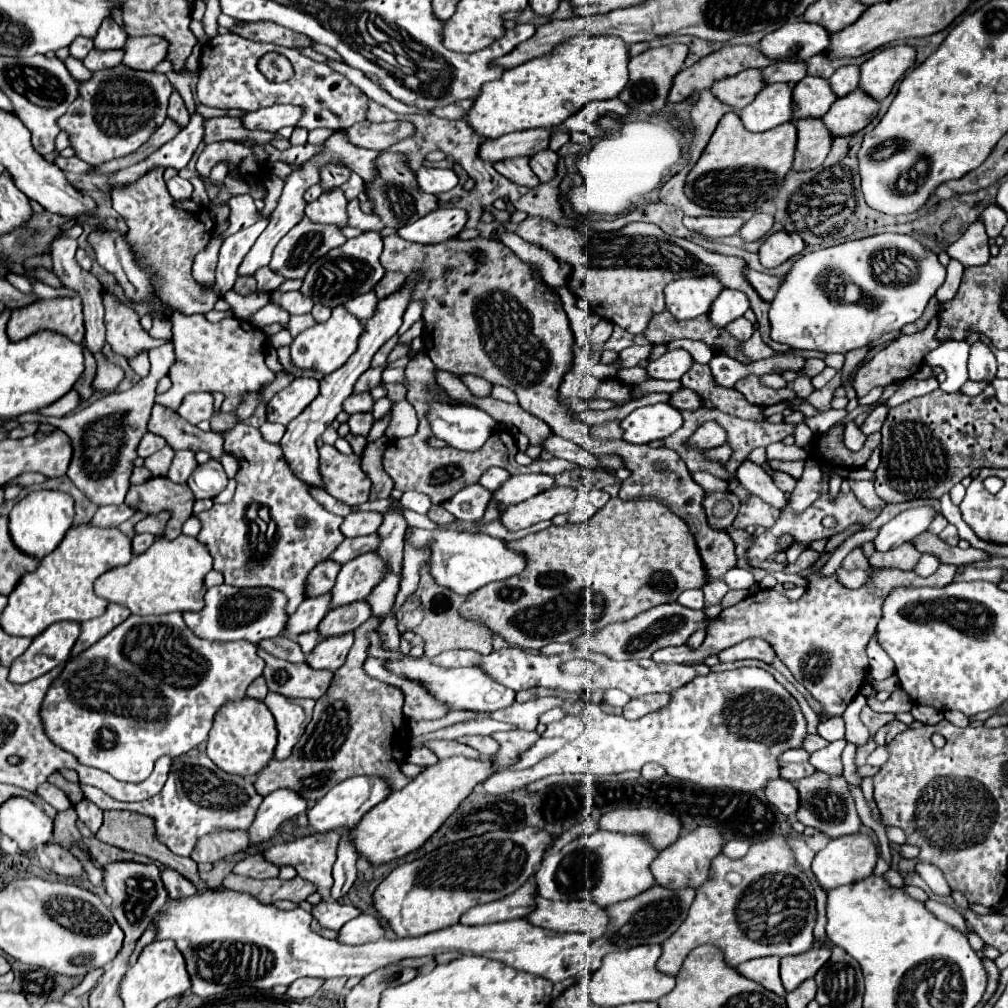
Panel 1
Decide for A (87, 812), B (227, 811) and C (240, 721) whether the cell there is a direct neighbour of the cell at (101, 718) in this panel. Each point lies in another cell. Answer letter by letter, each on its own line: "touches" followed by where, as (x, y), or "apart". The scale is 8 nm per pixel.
A: apart
B: touches (184, 753)
C: touches (219, 711)

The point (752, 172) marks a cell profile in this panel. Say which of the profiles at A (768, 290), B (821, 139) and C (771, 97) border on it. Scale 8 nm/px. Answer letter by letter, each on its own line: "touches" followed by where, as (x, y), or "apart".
A: apart
B: touches (796, 143)
C: touches (758, 132)

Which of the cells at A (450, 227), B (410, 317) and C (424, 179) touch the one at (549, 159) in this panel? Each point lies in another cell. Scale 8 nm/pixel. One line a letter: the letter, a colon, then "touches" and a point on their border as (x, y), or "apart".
A: apart
B: apart
C: apart

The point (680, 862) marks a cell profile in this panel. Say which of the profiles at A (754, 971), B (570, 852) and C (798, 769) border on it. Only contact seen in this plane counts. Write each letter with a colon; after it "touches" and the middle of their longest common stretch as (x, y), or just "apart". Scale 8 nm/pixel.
A: apart
B: touches (651, 870)
C: apart

